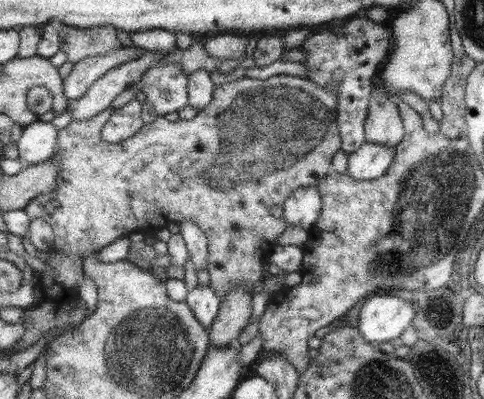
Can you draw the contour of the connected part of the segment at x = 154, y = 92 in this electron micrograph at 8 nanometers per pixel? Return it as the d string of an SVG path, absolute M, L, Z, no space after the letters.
M157 62L148 67L140 77L140 91L155 115L179 111L188 103L188 75L184 74L177 62Z

